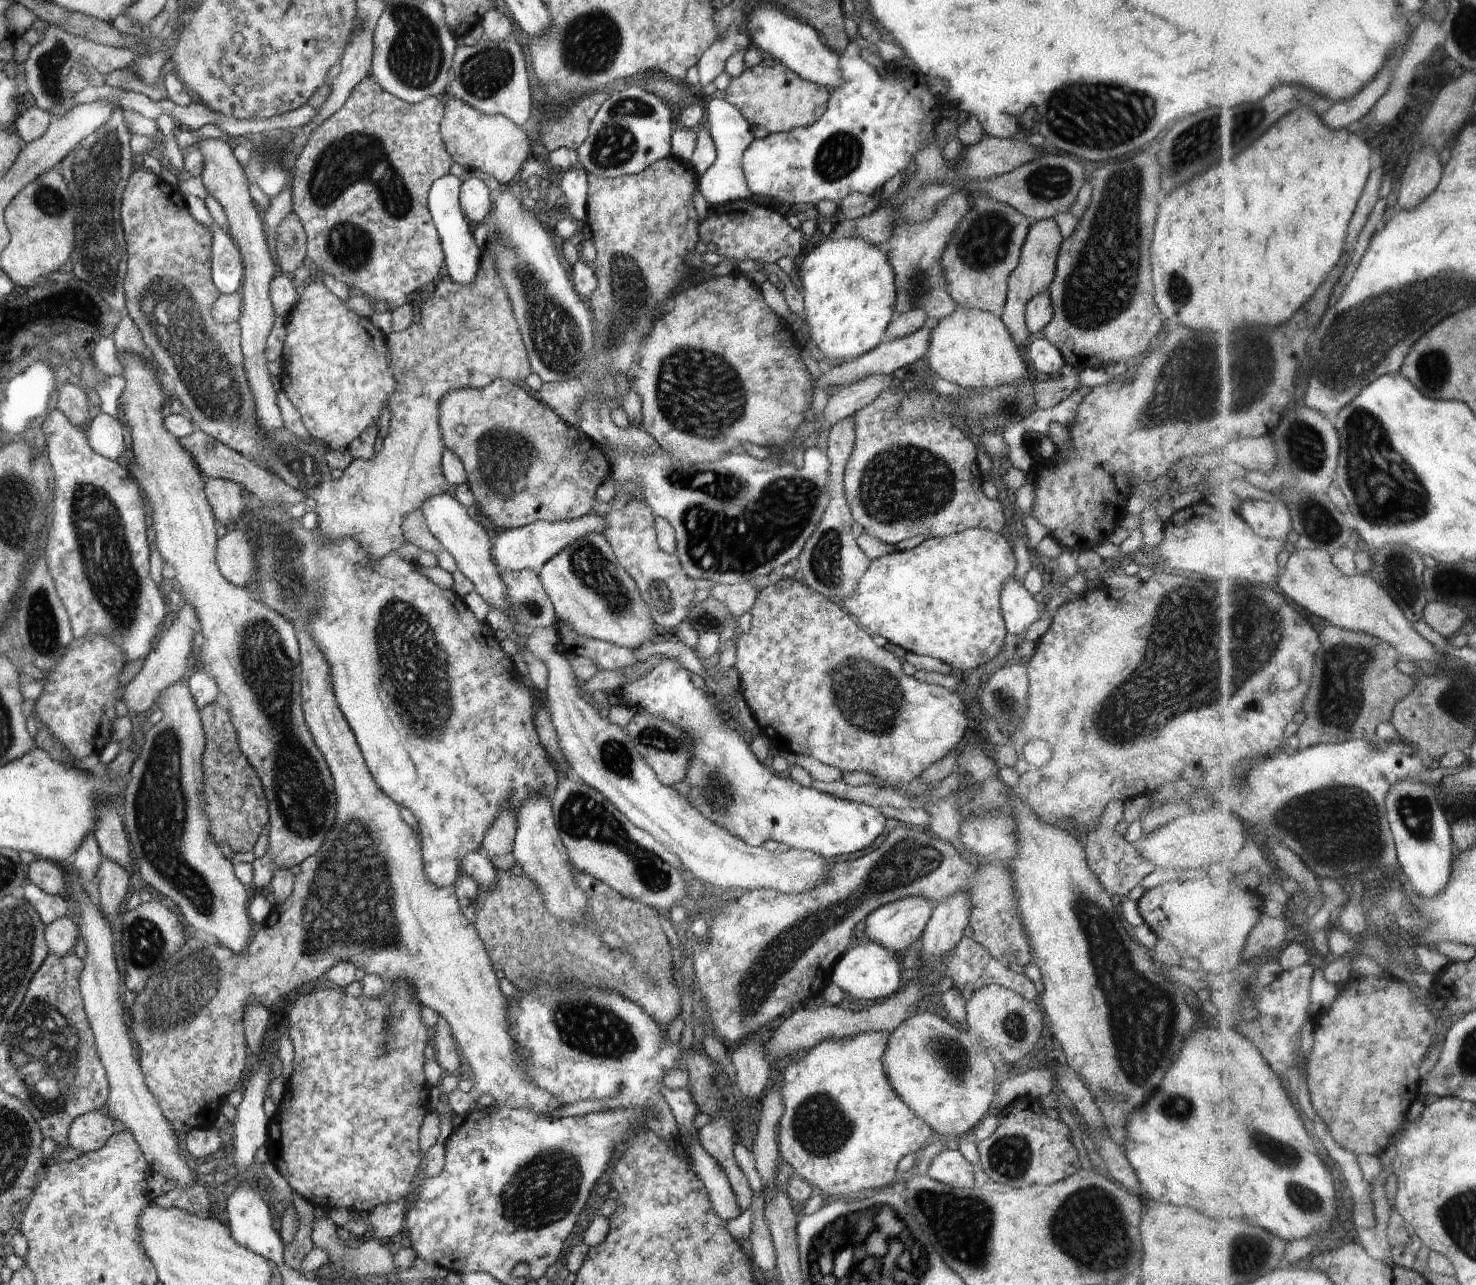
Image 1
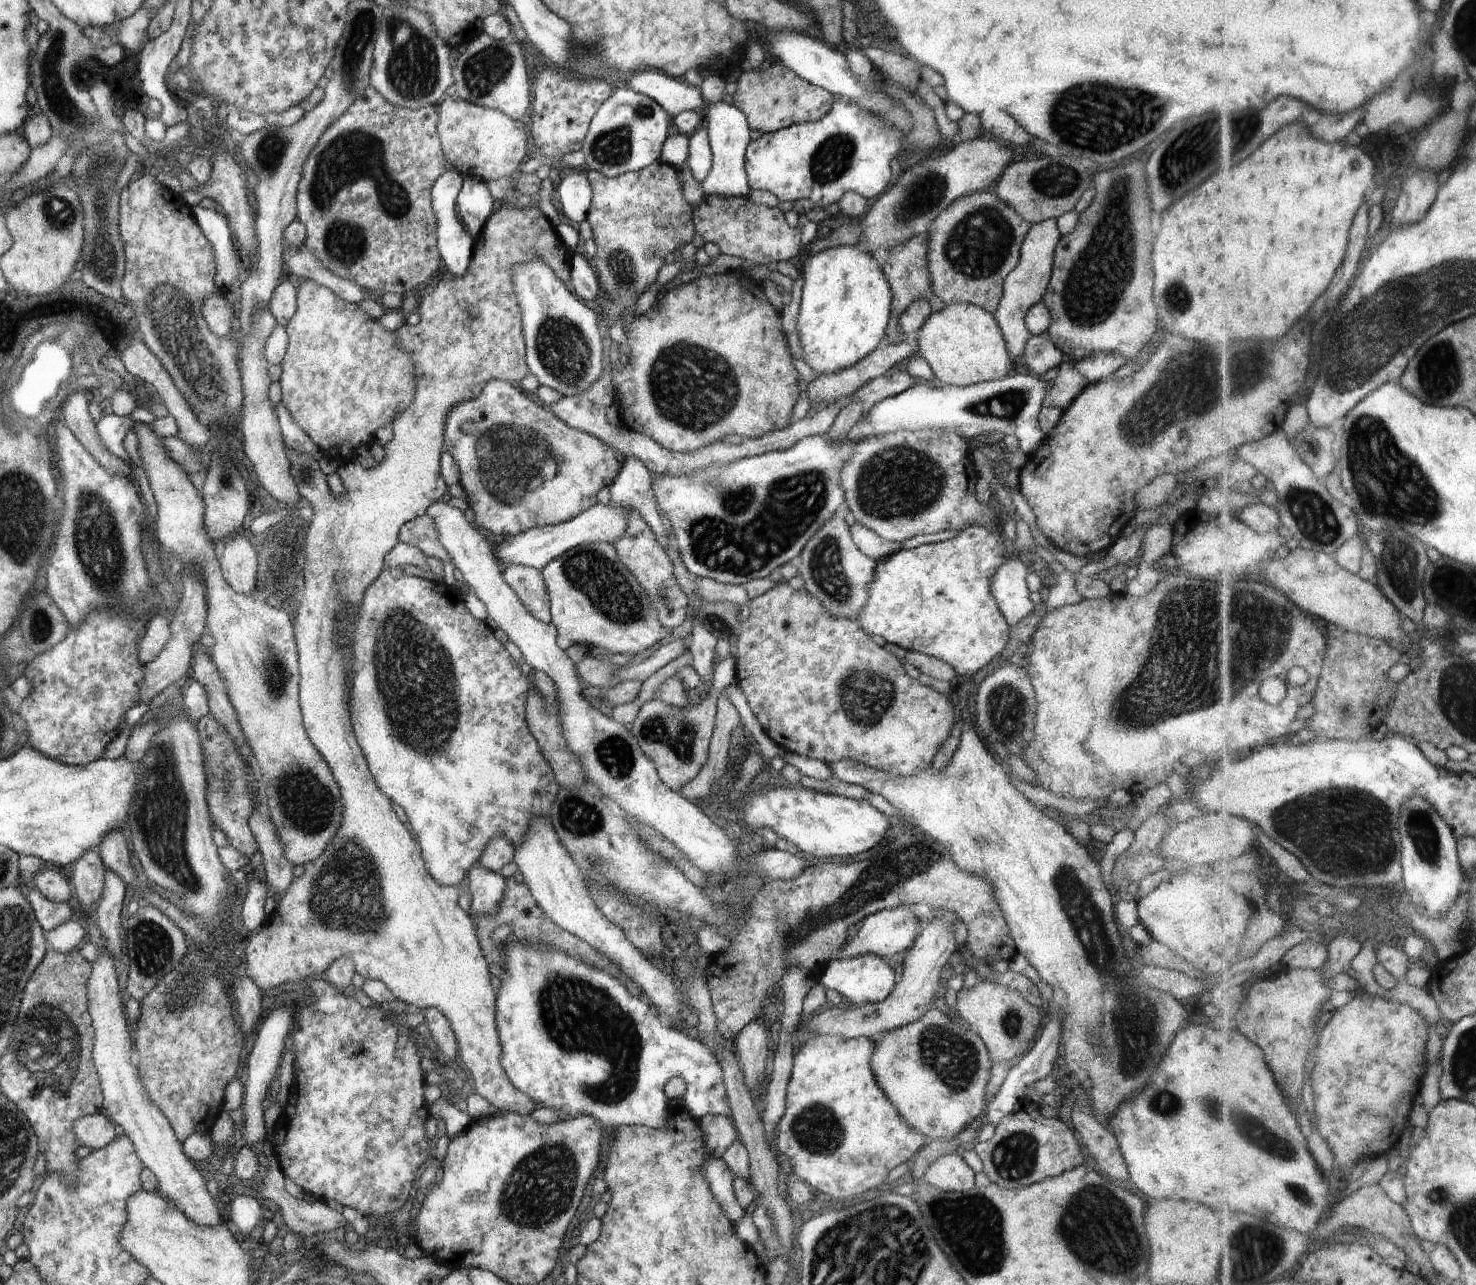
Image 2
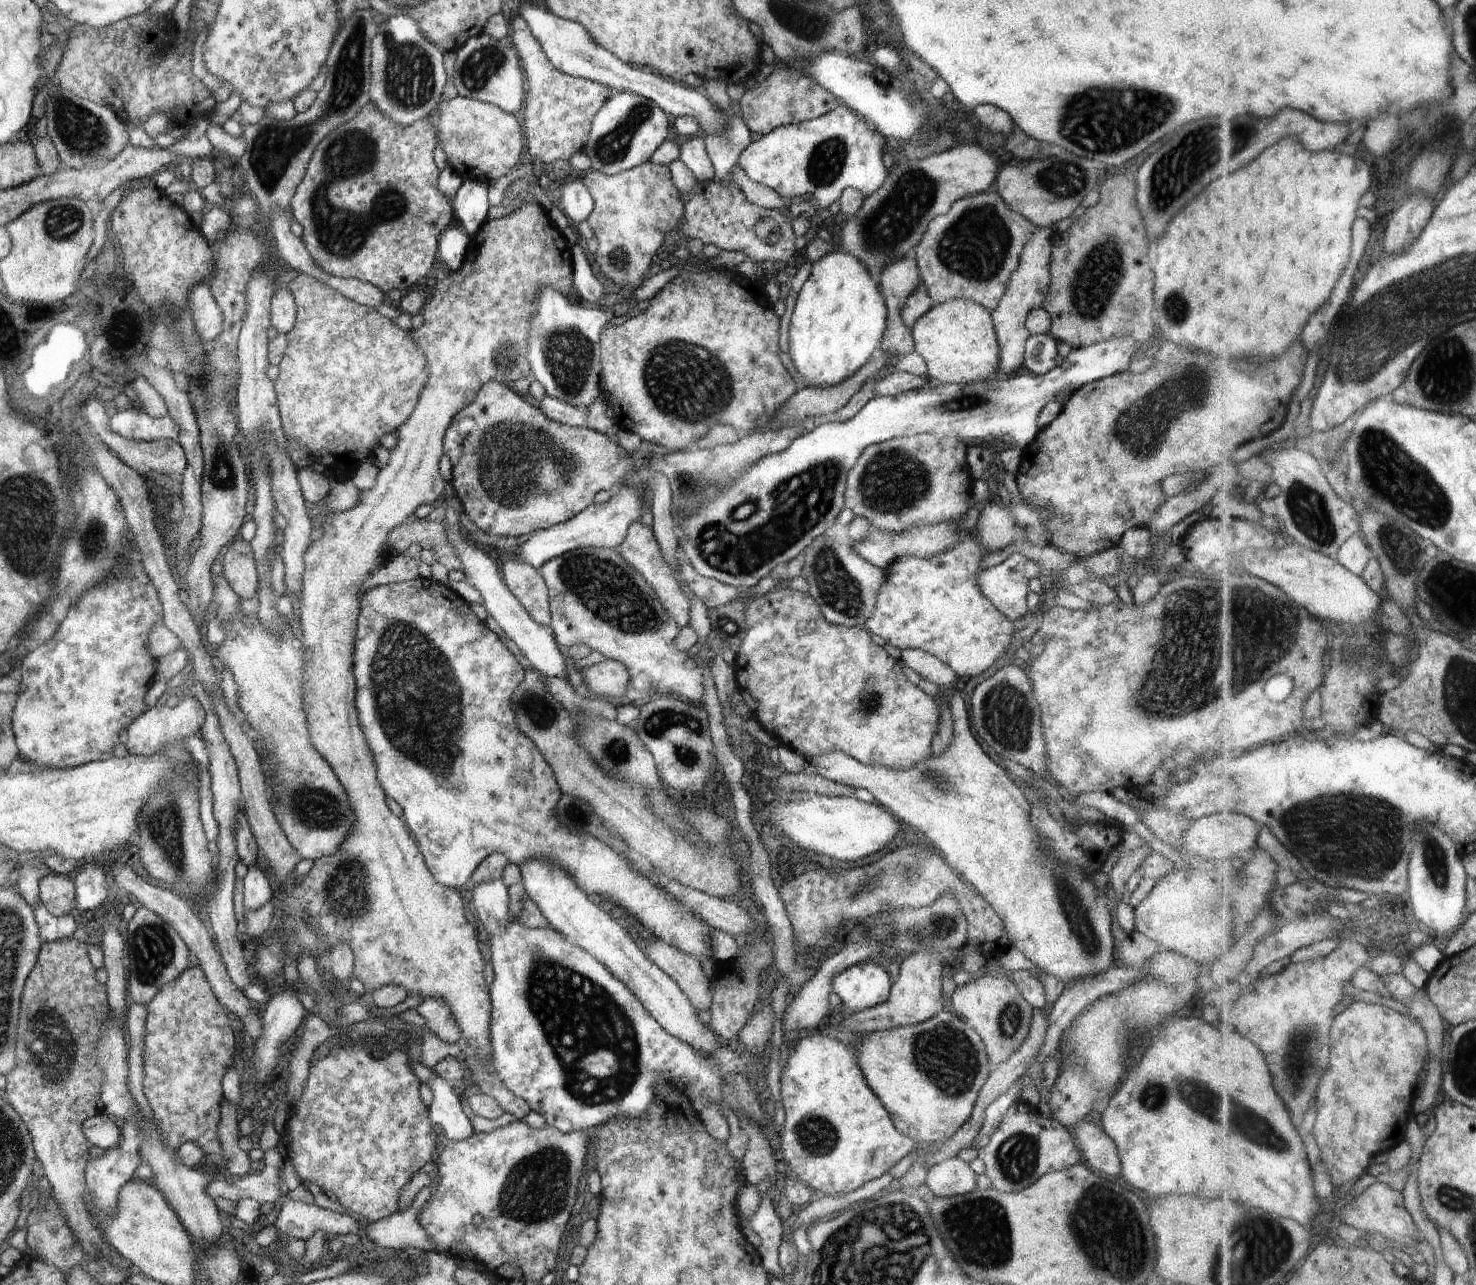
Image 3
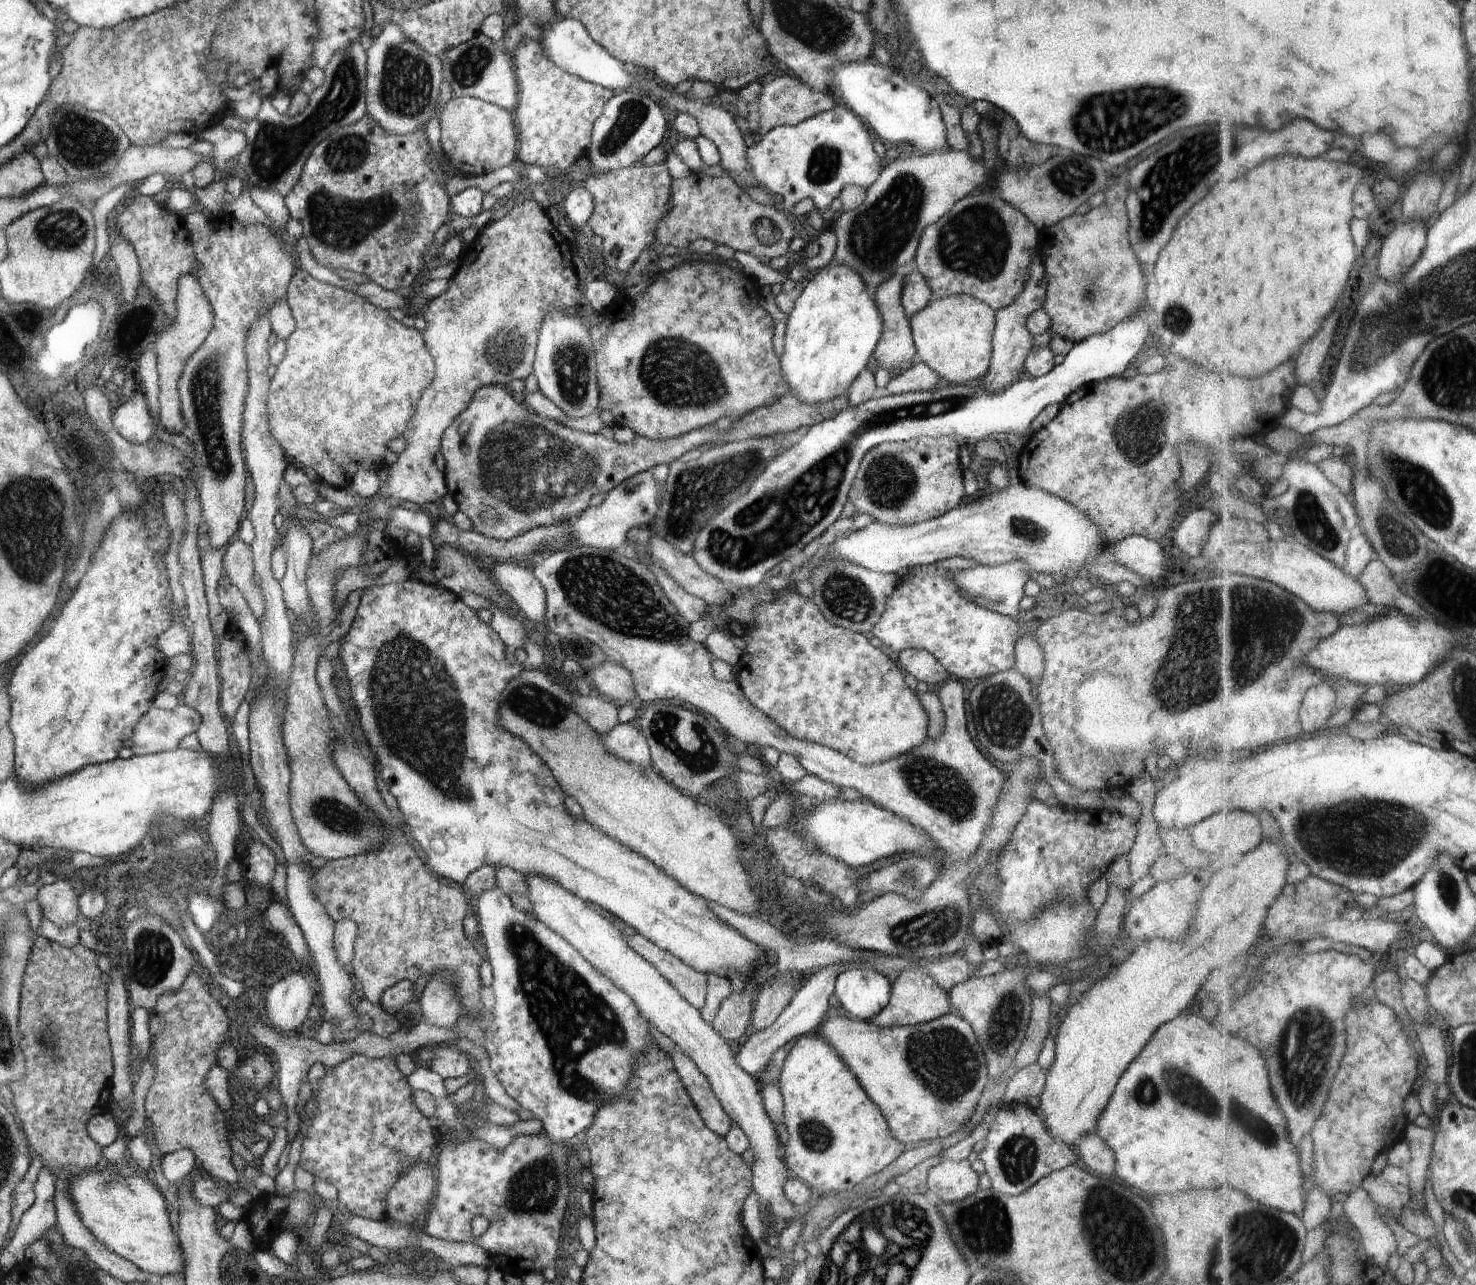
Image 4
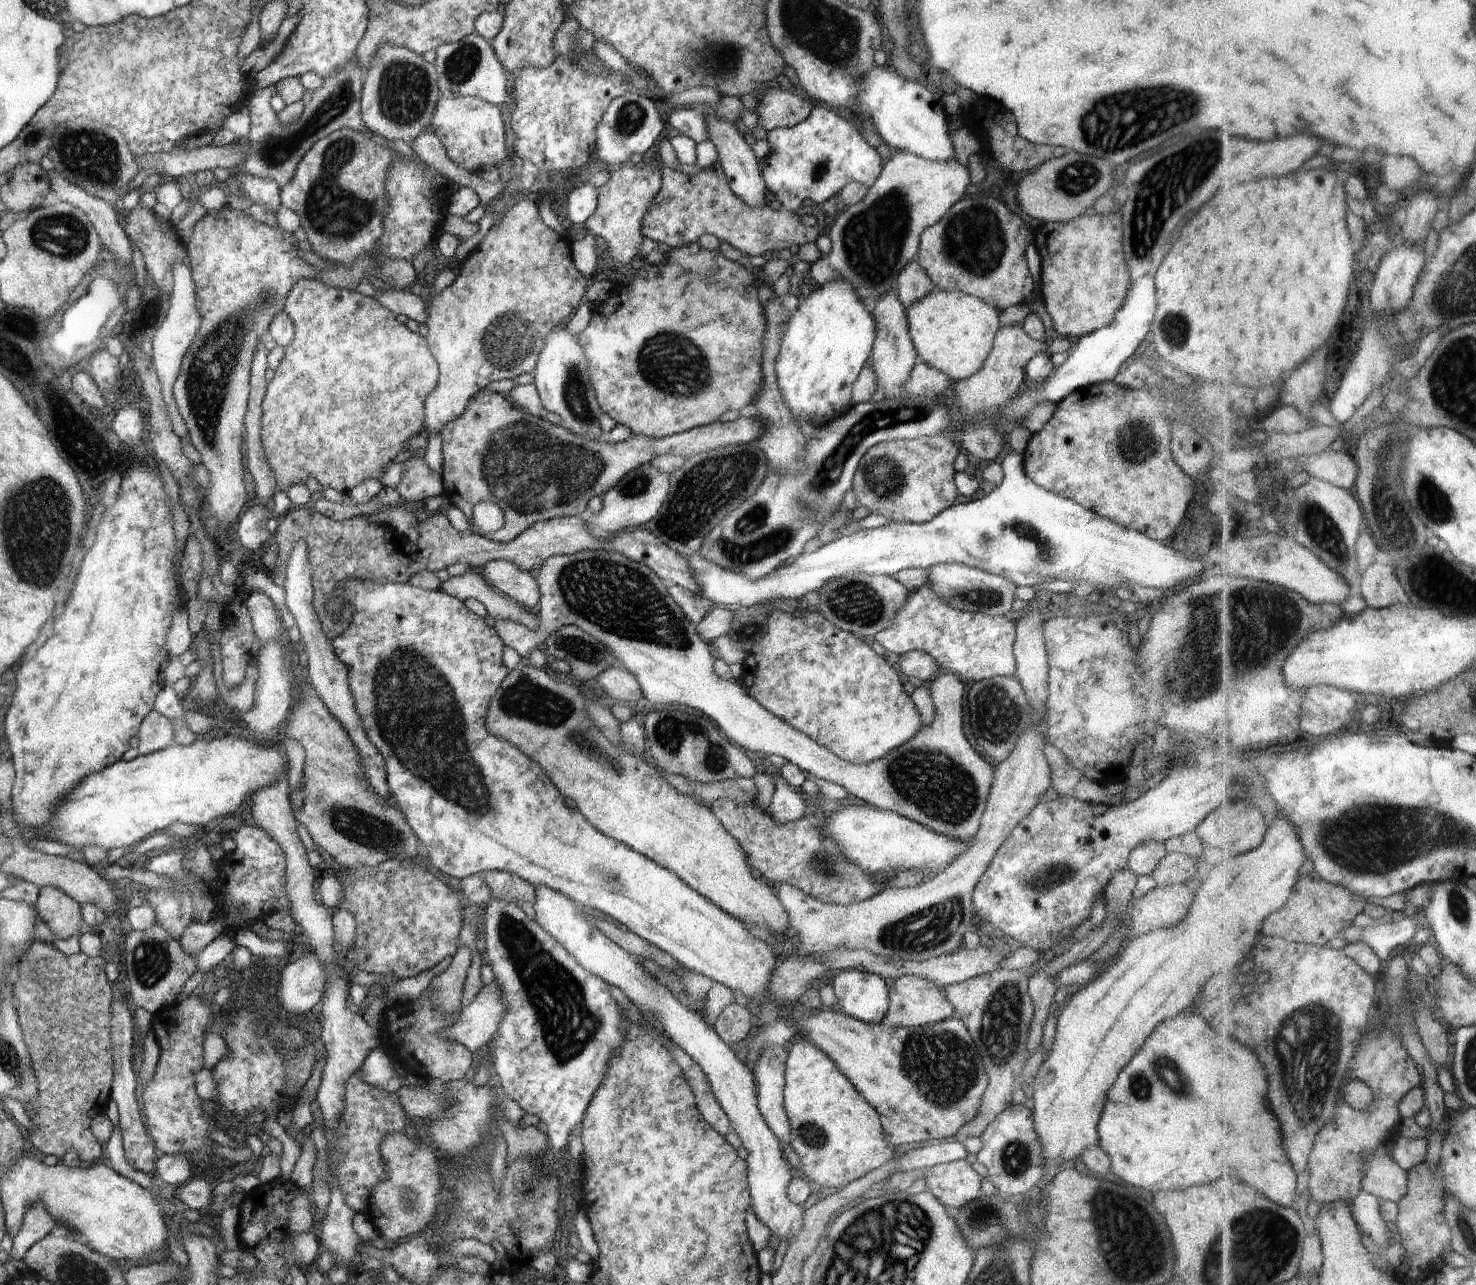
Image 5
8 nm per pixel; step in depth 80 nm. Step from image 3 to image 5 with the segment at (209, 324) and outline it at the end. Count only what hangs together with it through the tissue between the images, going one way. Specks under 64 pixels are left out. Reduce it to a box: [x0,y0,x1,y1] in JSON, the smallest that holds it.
[151,261,201,441]

